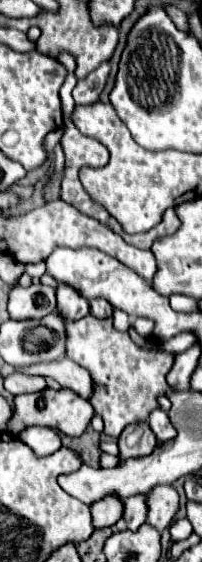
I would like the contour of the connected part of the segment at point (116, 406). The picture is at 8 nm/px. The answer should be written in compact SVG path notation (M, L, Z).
M92 315L66 325L66 353L64 357L72 359L84 367L92 381L94 391L88 399L94 407L94 413L104 421L104 433L118 439L120 433L132 425L148 419L150 411L158 407L158 395L170 391L166 383L166 373L172 367L174 357L164 351L146 351L140 349L128 333L120 333L112 327L112 319L94 319Z

